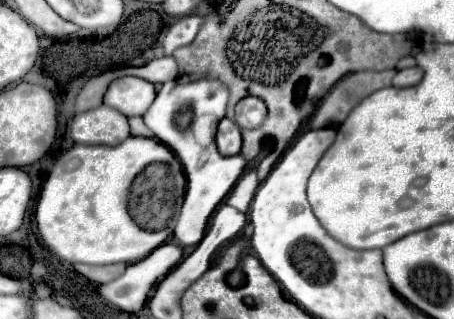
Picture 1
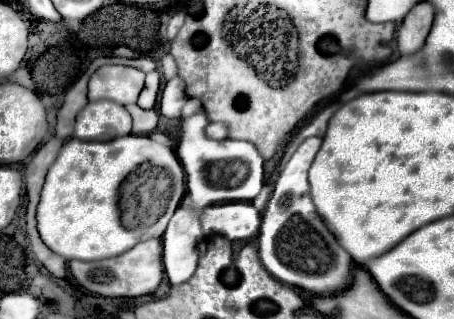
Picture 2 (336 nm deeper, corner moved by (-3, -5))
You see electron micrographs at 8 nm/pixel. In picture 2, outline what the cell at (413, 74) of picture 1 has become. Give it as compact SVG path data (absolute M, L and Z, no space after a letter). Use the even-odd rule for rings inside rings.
M425 2L415 4L399 28L399 36L397 36L399 54L409 56L421 50L425 46L431 24L433 24L433 8Z

